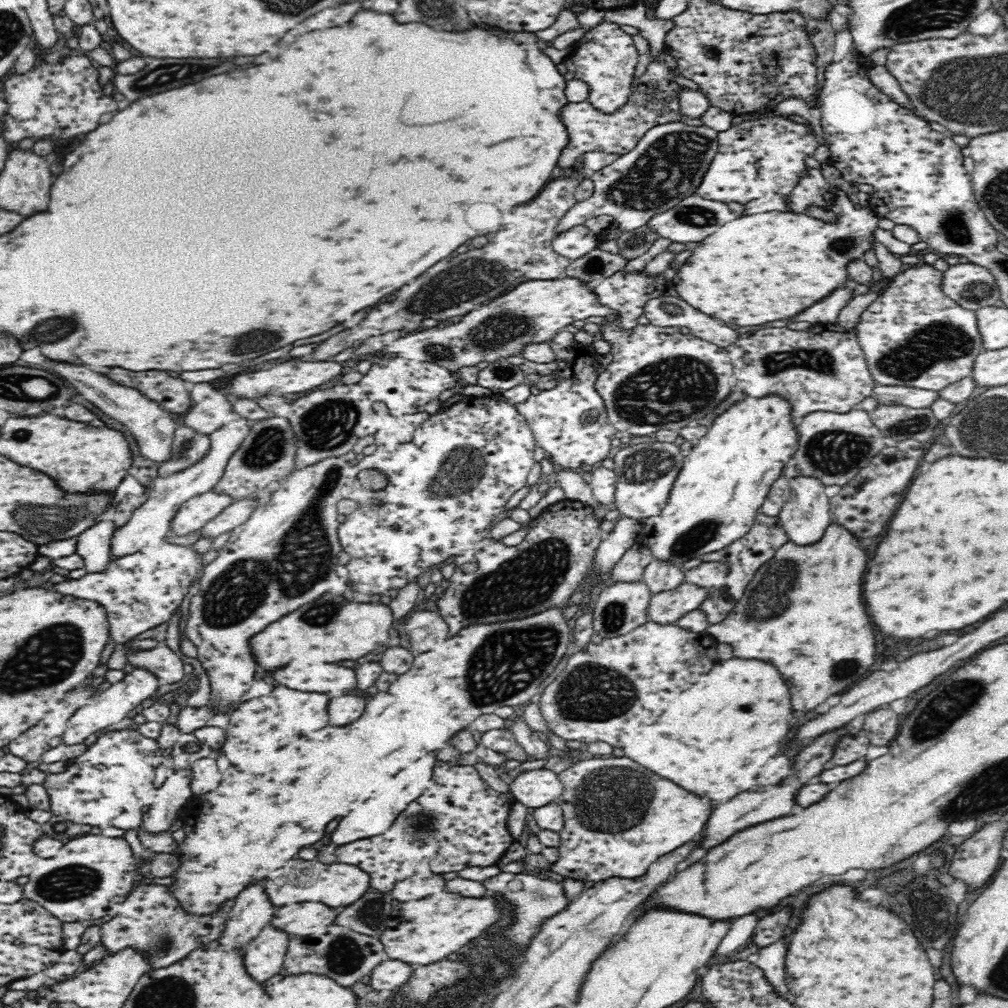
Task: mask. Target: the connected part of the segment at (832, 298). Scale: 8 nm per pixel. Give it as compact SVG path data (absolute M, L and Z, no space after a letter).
M850 279L850 282L846 282L842 288L836 288L830 296L826 296L820 302L812 304L804 312L800 312L798 316L786 318L786 322L836 323L836 316L840 314L840 310L853 298L856 285L857 282Z

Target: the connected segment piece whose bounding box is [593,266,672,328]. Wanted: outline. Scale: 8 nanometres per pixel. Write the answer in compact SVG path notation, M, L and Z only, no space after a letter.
M614 270L612 276L604 278L593 288L599 303L621 316L622 328L634 328L636 318L642 316L644 304L650 299L658 298L672 292L664 276L654 276L642 270Z

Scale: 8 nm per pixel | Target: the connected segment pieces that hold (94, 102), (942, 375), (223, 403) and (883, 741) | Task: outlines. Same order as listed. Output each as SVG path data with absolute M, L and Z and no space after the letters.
M78 49L66 54L58 66L40 60L38 70L15 74L4 82L3 99L9 104L3 122L3 135L10 144L16 145L24 138L53 138L56 152L66 140L85 136L100 126L100 116L118 110L112 96L104 95L98 83L97 69L91 65L88 55Z
M918 263L911 265L906 270L899 272L896 276L888 279L888 284L886 288L883 288L876 298L860 315L860 319L854 326L854 331L856 333L858 342L860 343L861 349L863 350L866 364L868 365L868 370L870 371L871 377L874 382L882 386L912 386L916 388L923 388L924 390L942 390L946 388L949 384L954 384L962 378L968 376L973 376L973 366L976 357L986 350L982 335L980 334L978 328L978 319L975 315L975 311L970 309L962 308L961 304L958 304L955 300L952 300L946 293L942 290L944 271L940 271L933 267L933 264L929 263Z
M194 384L194 406L184 414L184 426L203 436L212 436L232 419L233 401L210 384Z
M889 706L866 712L860 732L874 746L888 746L898 734L898 714Z

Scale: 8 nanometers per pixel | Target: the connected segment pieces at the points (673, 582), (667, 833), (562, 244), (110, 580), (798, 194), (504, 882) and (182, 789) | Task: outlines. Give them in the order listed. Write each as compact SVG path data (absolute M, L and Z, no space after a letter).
M656 559L646 566L643 572L643 581L653 594L658 594L680 586L685 581L685 576L680 567Z
M626 755L576 761L560 772L559 777L563 791L555 801L563 810L564 819L558 832L560 858L545 869L565 878L580 880L580 893L586 881L598 883L612 877L633 879L642 876L652 862L686 844L690 838L696 838L712 812L712 802L708 798L678 788L672 780L656 776L656 772L646 770Z
M591 223L570 226L555 234L552 239L552 248L570 260L576 260L598 245L595 231L596 227Z
M162 542L111 561L102 572L89 572L80 579L66 578L55 590L102 605L108 619L110 646L113 646L114 642L125 644L138 634L168 622L190 588L201 579L205 566L203 554L191 546Z
M807 167L806 172L800 176L798 184L792 188L784 201L792 212L810 214L810 207L820 207L830 210L837 197L839 189L830 185L820 173L820 169Z
M501 872L496 876L486 878L486 880L481 880L481 883L486 887L486 890L494 890L494 892L502 894L508 900L508 904L516 906L514 908L516 922L514 922L514 926L510 930L504 932L504 938L514 942L518 948L524 948L528 944L528 940L538 932L538 926L546 918L562 912L568 906L569 899L564 895L563 883L552 881L552 879L542 879L525 873L512 874L511 872Z
M178 769L159 787L162 794L156 804L142 815L139 830L150 834L166 832L178 818L178 811L184 809L194 797L191 791L191 774Z

